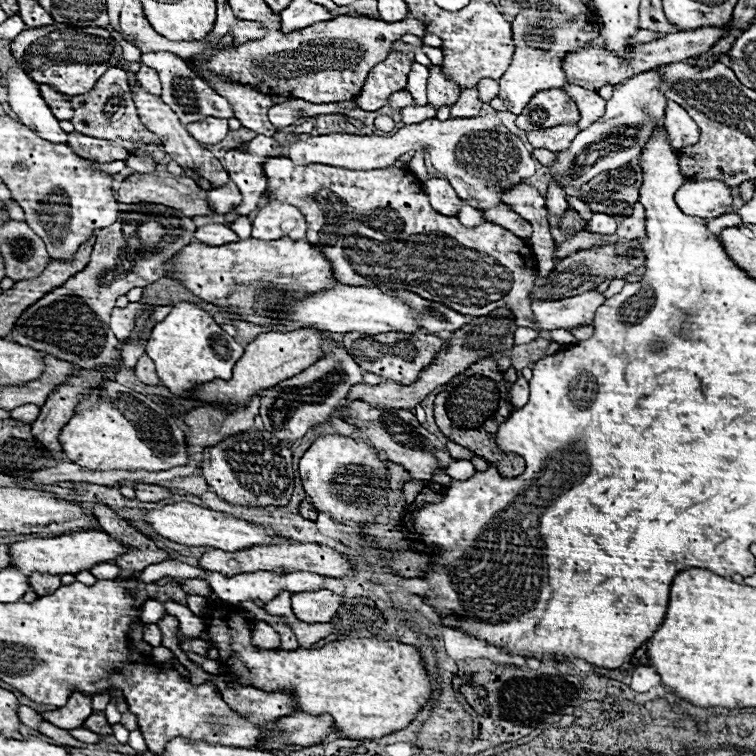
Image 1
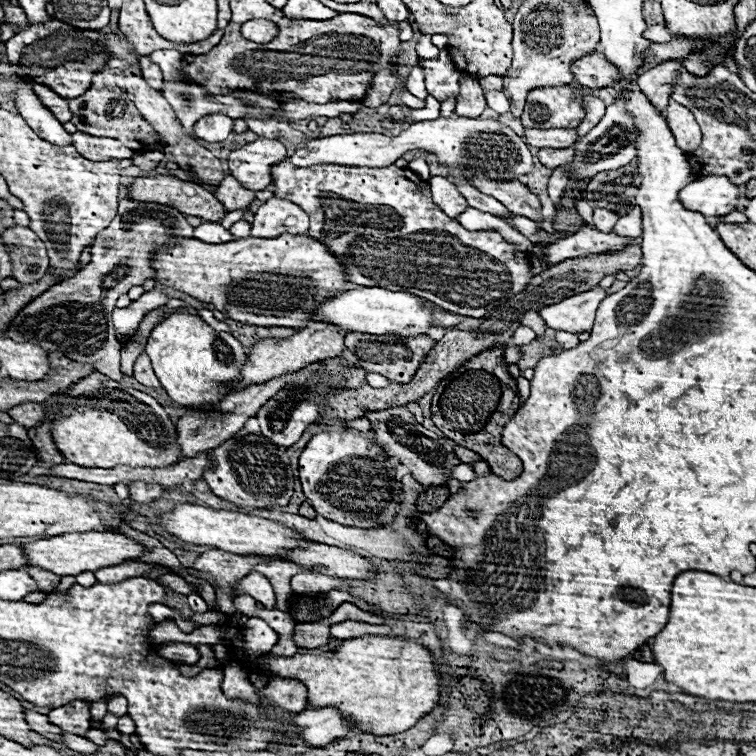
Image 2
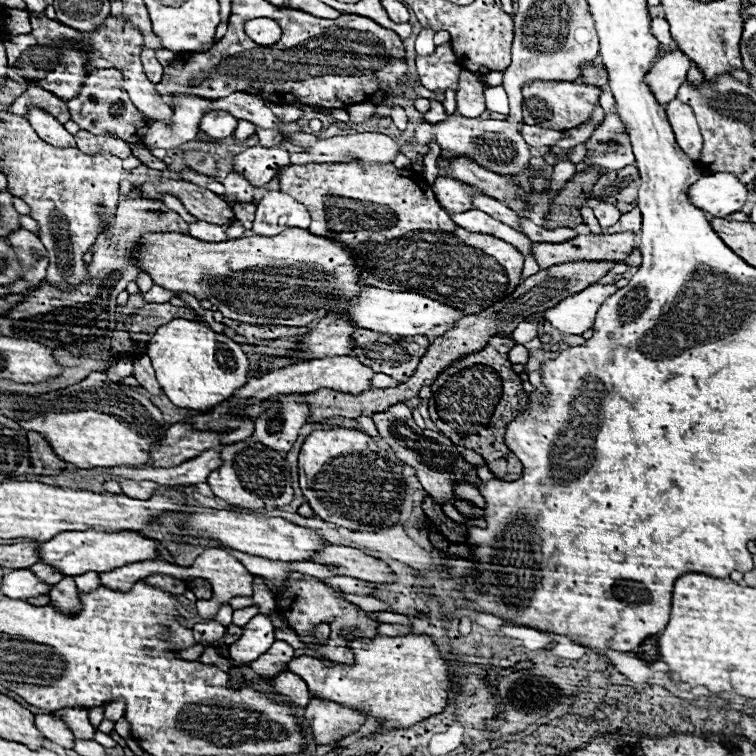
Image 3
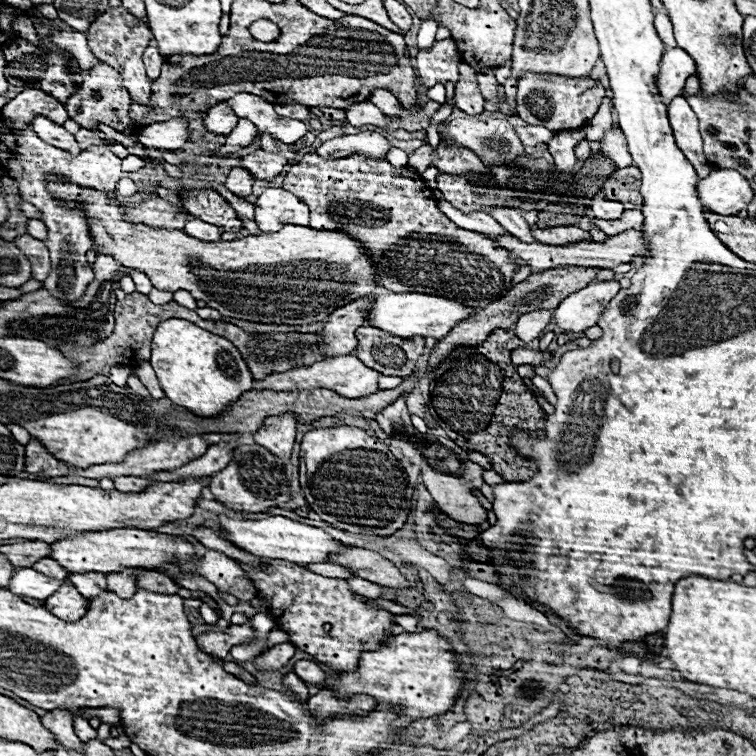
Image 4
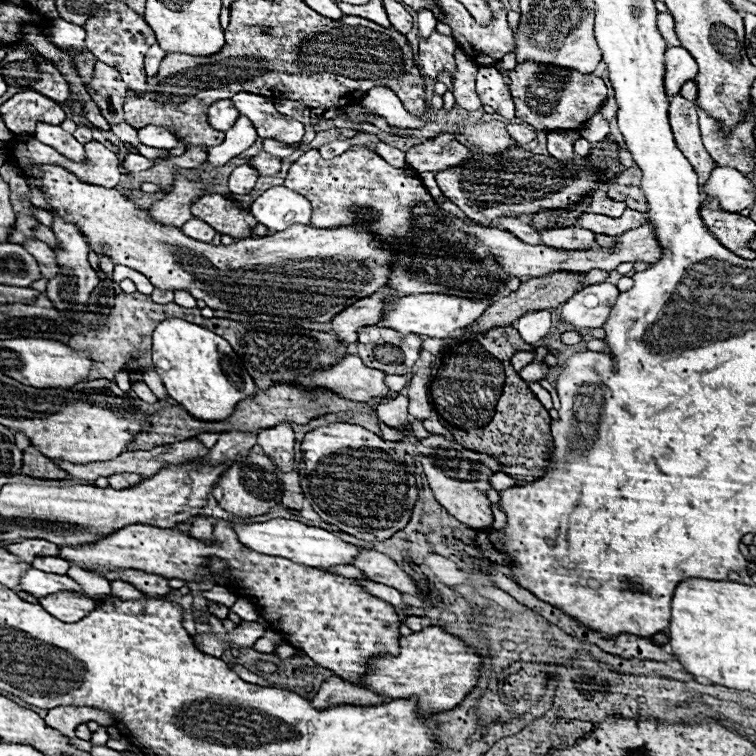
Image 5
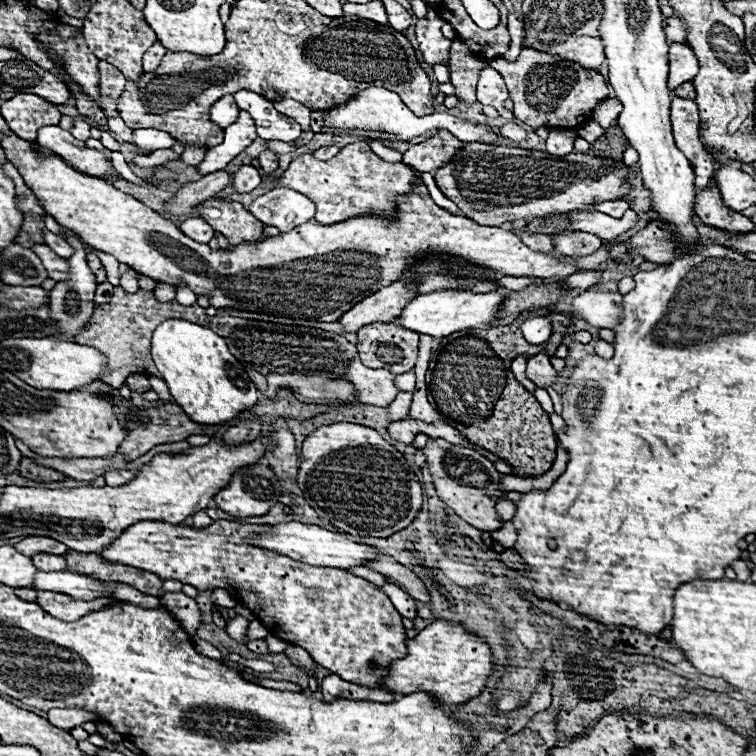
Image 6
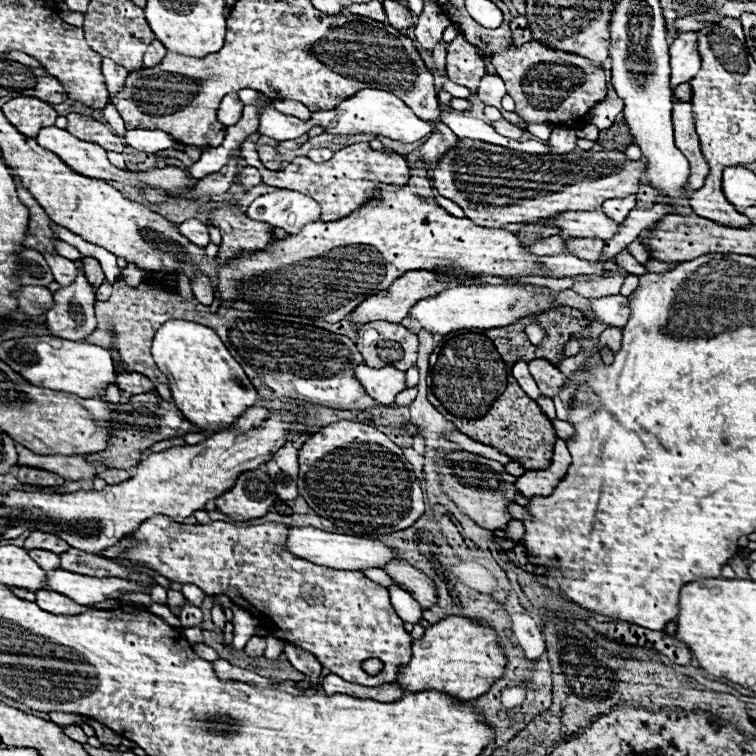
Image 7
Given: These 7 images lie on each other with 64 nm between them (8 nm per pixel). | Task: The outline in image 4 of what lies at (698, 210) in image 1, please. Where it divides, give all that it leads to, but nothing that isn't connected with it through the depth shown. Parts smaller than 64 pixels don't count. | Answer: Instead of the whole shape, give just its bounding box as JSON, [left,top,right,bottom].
[698,170,754,214]

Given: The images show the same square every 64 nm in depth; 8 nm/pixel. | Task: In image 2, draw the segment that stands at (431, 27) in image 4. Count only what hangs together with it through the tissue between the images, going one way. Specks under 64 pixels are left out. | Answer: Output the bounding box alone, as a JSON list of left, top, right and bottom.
[416,34,438,60]

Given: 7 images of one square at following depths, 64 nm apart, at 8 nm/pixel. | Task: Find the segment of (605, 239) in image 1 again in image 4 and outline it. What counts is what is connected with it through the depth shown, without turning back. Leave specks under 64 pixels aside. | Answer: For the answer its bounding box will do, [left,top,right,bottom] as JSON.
[488,230,648,272]

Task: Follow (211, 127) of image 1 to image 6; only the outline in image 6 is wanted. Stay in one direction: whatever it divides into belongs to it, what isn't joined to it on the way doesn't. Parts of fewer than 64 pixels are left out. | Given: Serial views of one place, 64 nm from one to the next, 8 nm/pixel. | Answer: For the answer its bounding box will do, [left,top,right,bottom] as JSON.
[210,94,240,128]

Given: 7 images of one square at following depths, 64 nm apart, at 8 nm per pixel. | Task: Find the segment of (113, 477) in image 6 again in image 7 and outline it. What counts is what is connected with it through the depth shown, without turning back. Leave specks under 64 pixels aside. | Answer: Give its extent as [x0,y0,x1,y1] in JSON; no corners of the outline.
[98,468,130,484]

